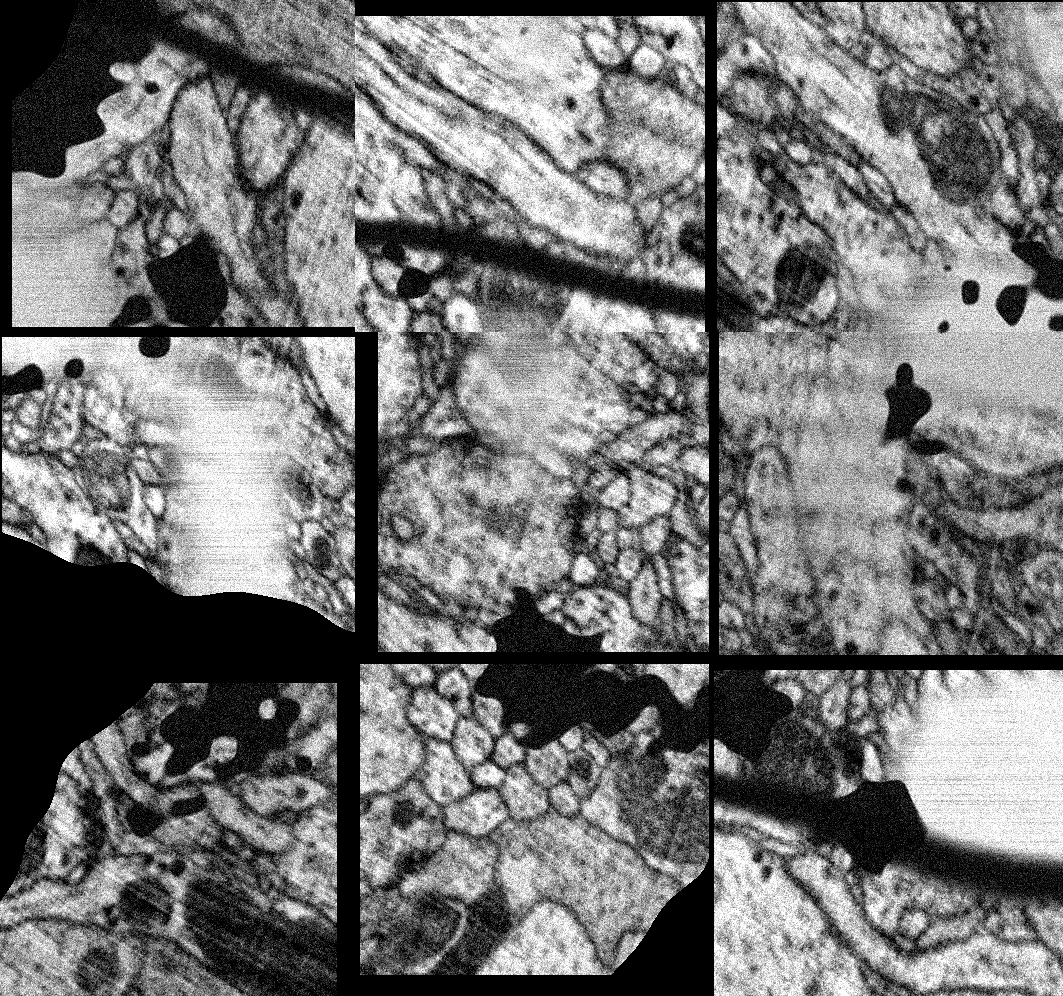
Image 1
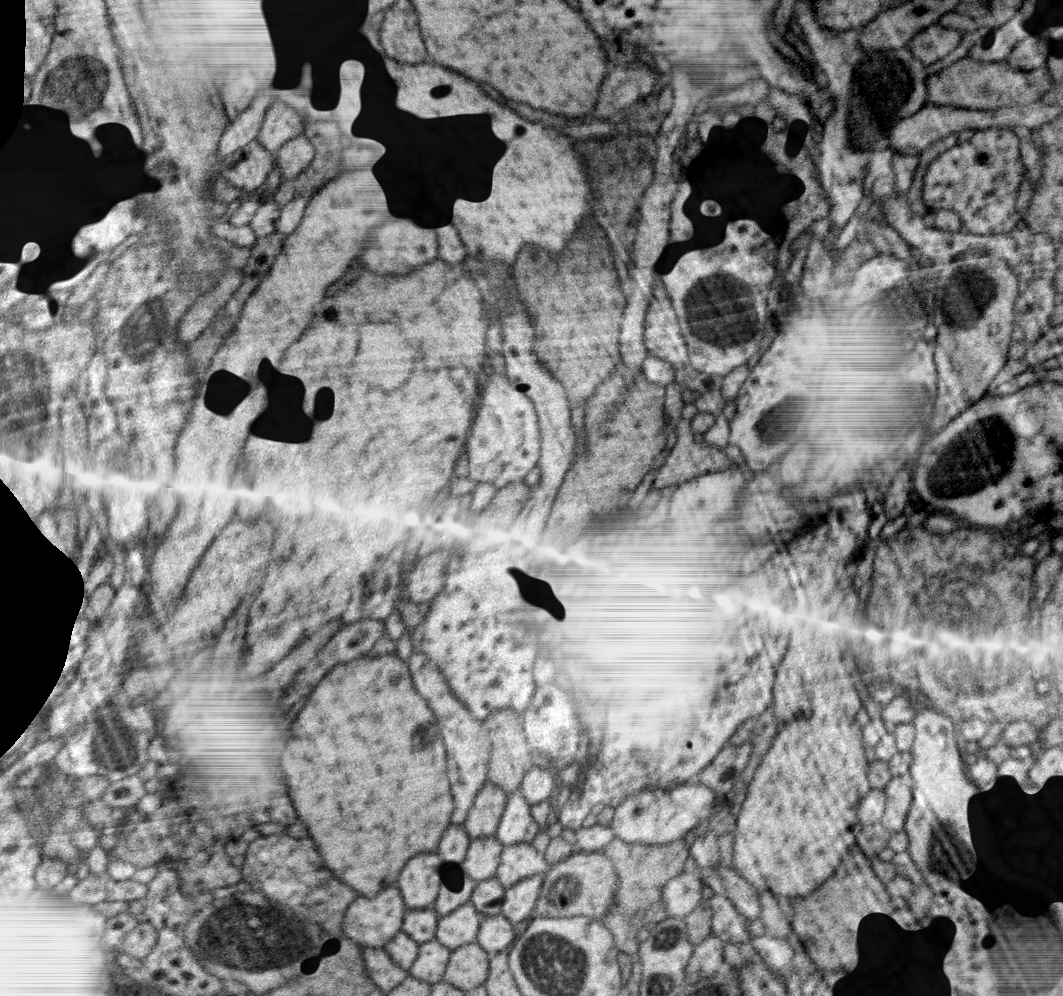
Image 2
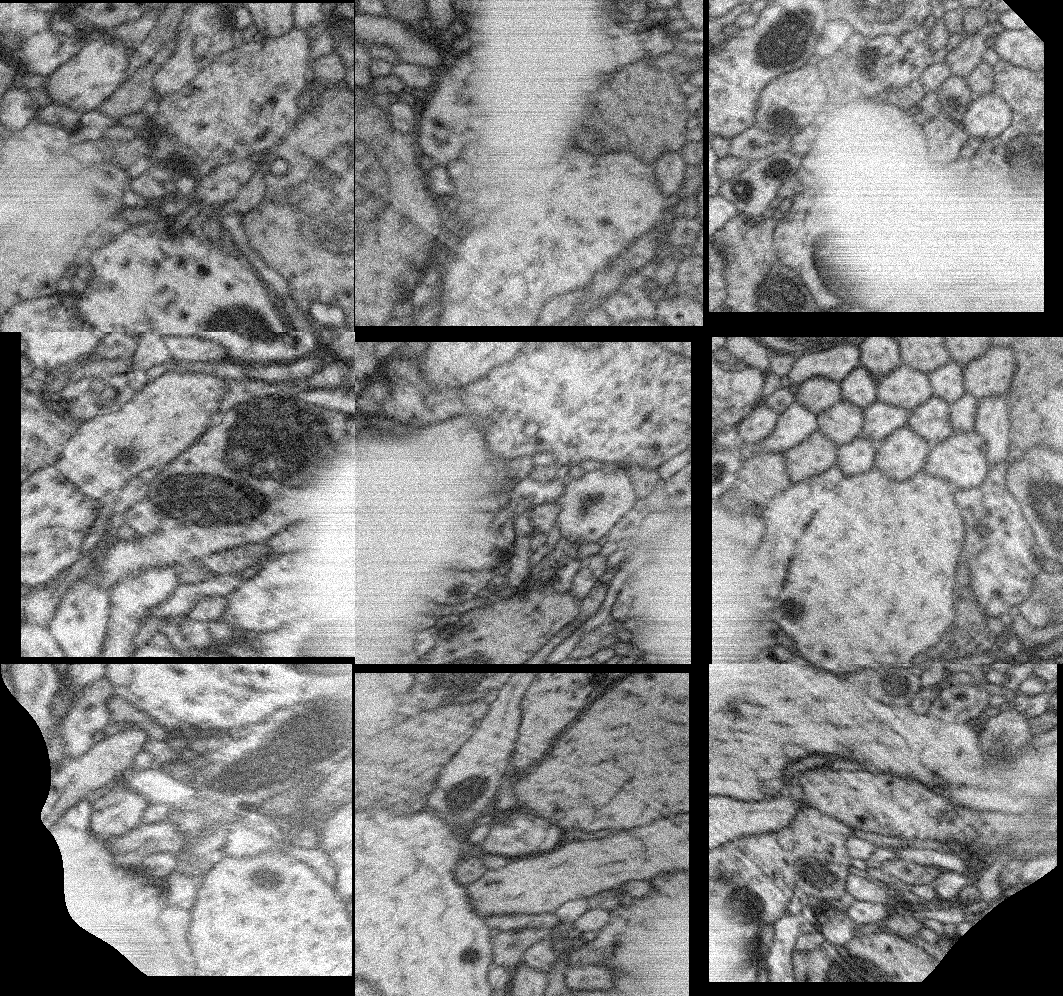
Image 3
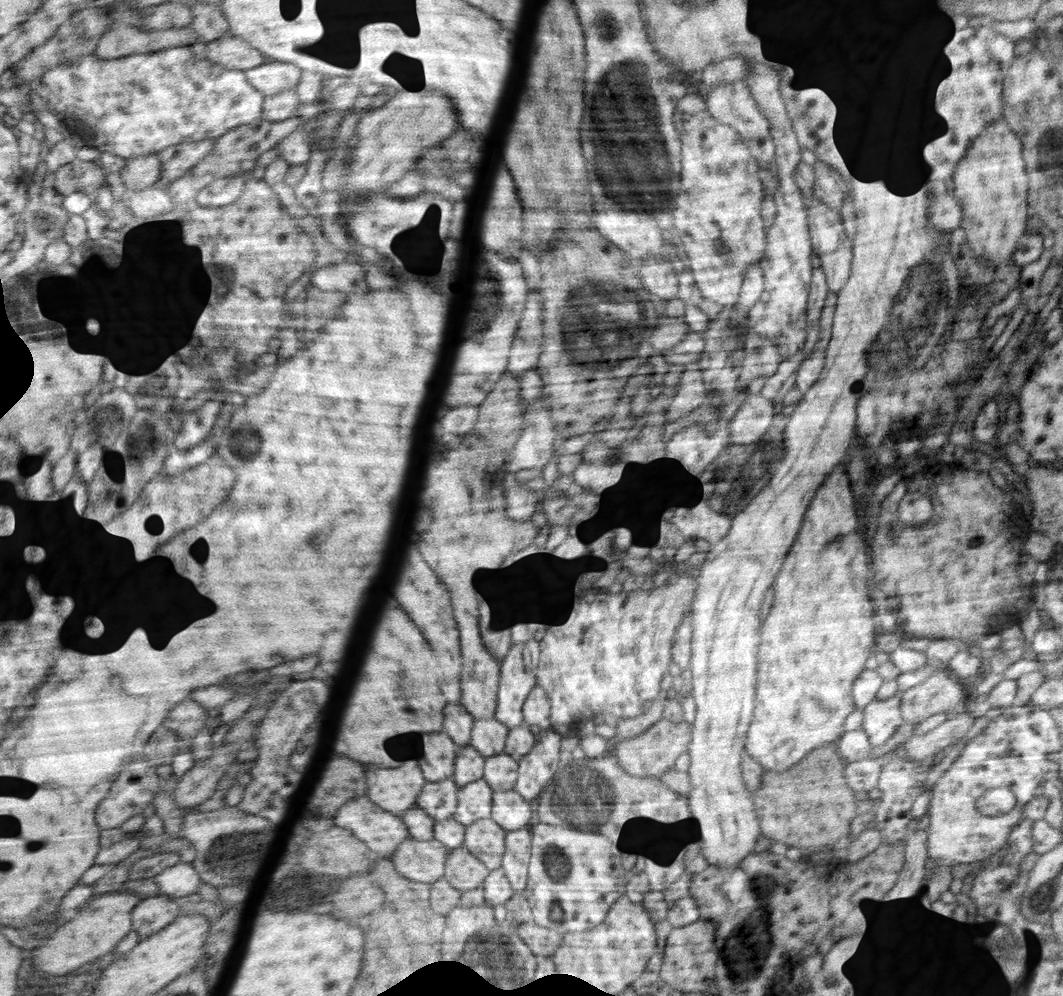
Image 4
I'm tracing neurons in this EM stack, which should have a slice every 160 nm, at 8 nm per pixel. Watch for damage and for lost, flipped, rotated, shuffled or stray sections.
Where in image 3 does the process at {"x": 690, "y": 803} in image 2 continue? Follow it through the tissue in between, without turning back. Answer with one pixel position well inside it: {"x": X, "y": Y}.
{"x": 685, "y": 314}

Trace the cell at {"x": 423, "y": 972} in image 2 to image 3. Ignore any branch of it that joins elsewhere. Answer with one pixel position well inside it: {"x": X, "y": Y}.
{"x": 946, "y": 380}

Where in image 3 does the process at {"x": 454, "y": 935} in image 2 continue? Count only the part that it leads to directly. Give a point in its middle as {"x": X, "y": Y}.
{"x": 906, "y": 386}

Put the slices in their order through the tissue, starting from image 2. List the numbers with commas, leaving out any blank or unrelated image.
2, 3, 1, 4

